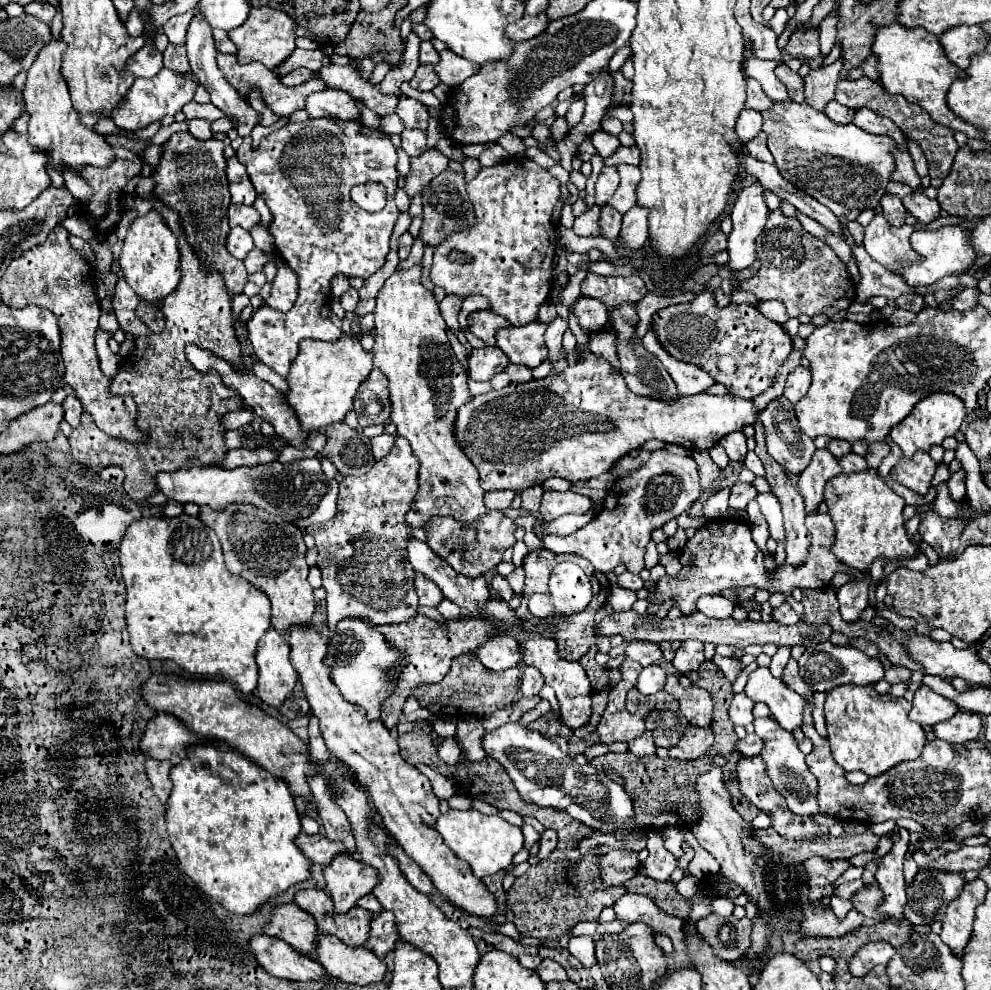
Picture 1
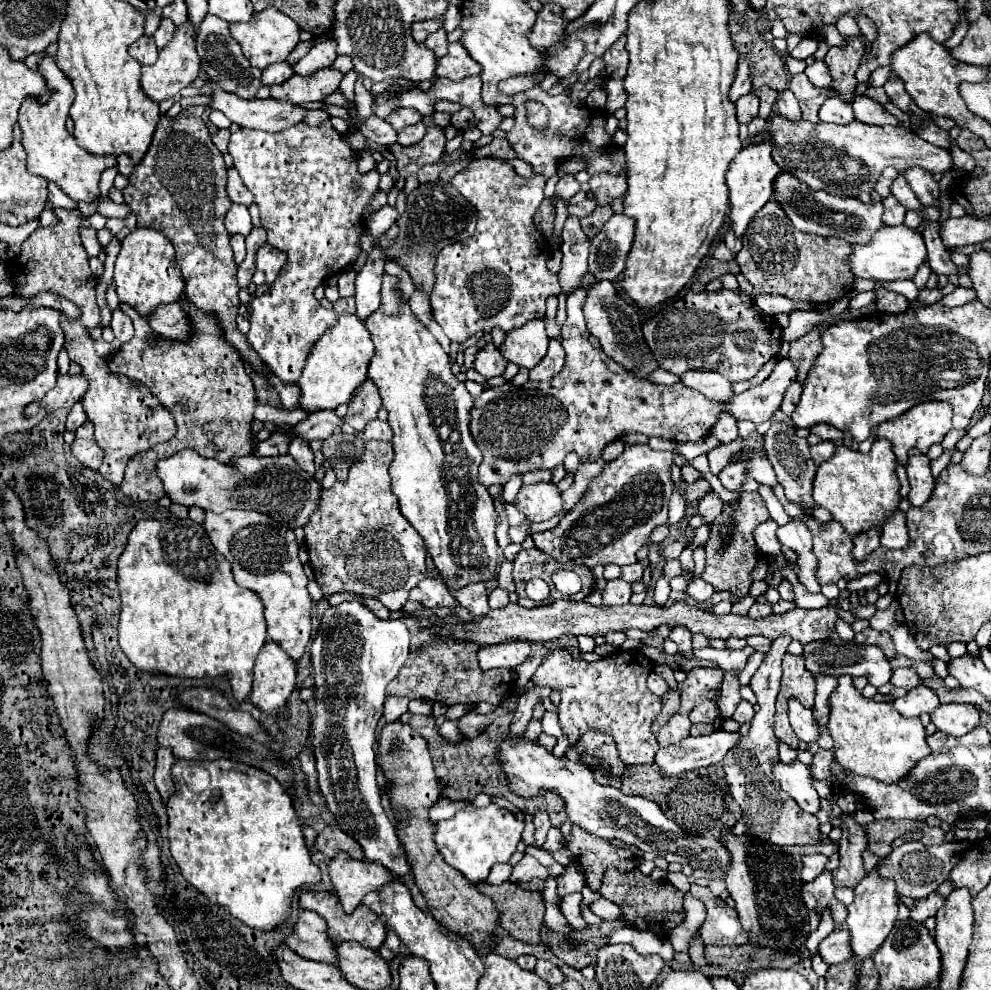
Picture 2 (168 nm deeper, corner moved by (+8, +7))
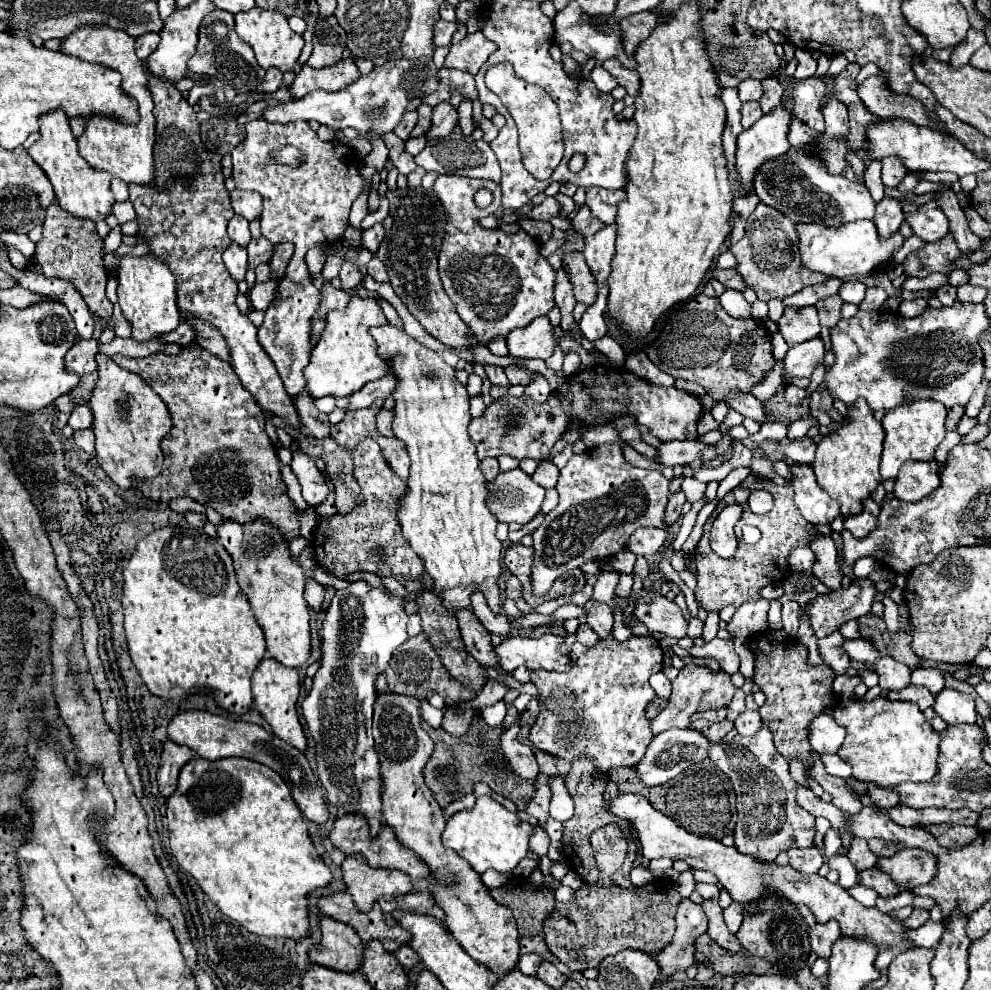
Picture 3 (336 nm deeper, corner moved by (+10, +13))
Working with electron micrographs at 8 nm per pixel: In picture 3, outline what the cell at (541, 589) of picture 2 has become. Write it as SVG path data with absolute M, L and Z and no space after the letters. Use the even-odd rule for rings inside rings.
M606 443L592 447L580 455L572 455L566 469L560 471L558 493L560 503L550 511L544 523L532 533L534 539L534 567L532 567L532 589L534 595L544 595L556 579L570 573L590 559L606 559L626 549L626 541L638 527L664 527L664 509L670 497L670 481L652 469L640 469L630 465L618 443Z

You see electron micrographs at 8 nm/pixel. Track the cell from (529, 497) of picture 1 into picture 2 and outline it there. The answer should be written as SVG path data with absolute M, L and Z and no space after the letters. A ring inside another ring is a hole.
M528 471L522 475L522 483L530 485L530 483L540 483L540 481L552 481L552 473L550 471Z

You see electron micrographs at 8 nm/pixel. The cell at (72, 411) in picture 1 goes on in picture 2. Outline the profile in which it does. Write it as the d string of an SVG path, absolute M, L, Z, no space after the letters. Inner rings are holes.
M74 403L74 407L72 407L70 413L68 413L66 429L68 429L68 431L76 431L84 421L86 421L86 413L84 413L82 403Z

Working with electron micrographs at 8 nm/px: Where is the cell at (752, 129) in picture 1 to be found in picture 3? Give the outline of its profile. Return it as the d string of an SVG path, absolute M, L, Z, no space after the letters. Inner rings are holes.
M746 79L738 85L738 95L742 103L758 101L762 97L762 83L758 79Z

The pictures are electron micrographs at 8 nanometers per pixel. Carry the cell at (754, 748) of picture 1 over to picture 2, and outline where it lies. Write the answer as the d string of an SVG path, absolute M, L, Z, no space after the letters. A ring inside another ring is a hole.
M724 729L704 737L686 737L684 741L680 741L680 745L660 749L654 757L654 763L666 777L716 765L732 747L736 747L736 741L740 741L740 737L740 733L728 733Z

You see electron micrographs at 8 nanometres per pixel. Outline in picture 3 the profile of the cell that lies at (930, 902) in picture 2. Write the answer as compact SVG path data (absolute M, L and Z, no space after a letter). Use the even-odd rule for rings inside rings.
M916 909L916 911L912 911L912 915L908 917L908 919L904 919L902 921L902 925L906 927L906 929L918 929L922 923L926 923L928 921L928 911L922 911L922 909Z

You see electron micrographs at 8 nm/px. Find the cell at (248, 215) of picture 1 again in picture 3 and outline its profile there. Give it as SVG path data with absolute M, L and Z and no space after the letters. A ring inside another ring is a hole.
M234 215L228 223L228 235L234 243L238 243L240 247L246 247L250 243L250 231L248 231L248 221L244 217Z

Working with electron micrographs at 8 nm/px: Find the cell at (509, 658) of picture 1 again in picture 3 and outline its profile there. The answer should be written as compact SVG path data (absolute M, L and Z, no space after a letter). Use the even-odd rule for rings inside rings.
M544 633L542 637L524 637L510 635L496 647L496 655L500 657L504 671L514 671L518 667L526 667L530 671L550 669L550 671L566 671L574 665L570 653L560 653L558 645L564 643L564 637L554 633Z

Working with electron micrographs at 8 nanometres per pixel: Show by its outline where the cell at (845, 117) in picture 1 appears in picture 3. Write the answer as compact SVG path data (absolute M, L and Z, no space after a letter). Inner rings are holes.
M830 97L826 107L822 109L824 113L824 119L826 119L826 131L824 131L824 137L830 137L830 139L844 139L848 135L848 129L846 129L846 121L848 121L848 111L846 111L846 105L842 105L842 101Z

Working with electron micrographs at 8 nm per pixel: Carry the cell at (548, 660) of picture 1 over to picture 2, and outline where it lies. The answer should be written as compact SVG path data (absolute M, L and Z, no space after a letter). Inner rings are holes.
M554 649L542 659L540 667L532 675L532 683L548 685L560 693L562 701L558 705L558 719L564 735L570 739L570 745L574 745L588 729L612 733L620 759L626 765L638 765L652 763L656 751L660 749L650 731L662 709L660 697L650 693L646 687L646 677L652 669L654 665L640 651L622 651L602 657L596 663L588 663L572 659L568 651Z

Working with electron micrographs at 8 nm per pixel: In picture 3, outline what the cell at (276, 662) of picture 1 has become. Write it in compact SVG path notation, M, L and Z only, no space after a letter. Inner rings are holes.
M264 657L252 675L252 693L254 693L254 709L258 709L262 713L262 717L272 727L274 735L284 739L292 747L298 747L304 753L308 749L308 743L306 743L306 735L304 735L304 729L302 729L302 725L298 721L298 713L296 713L296 701L298 701L298 693L300 693L298 671L278 665L278 661L274 661L272 657Z

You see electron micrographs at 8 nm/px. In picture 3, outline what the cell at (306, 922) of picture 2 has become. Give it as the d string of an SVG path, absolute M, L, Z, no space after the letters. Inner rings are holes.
M324 917L320 921L322 941L310 947L310 959L316 965L330 967L342 973L356 973L362 963L364 943L358 933L340 921Z

